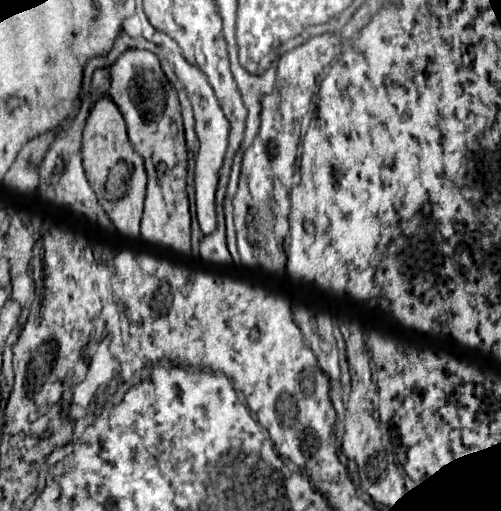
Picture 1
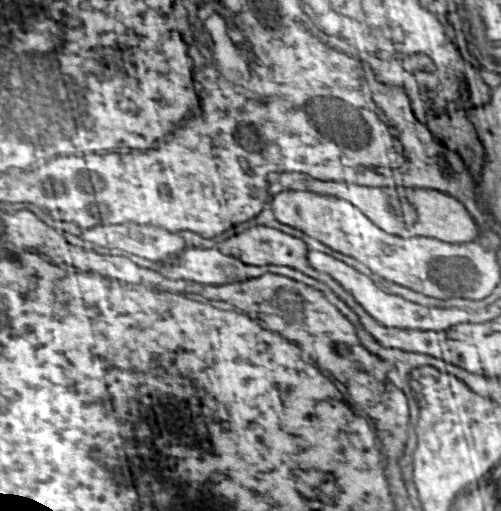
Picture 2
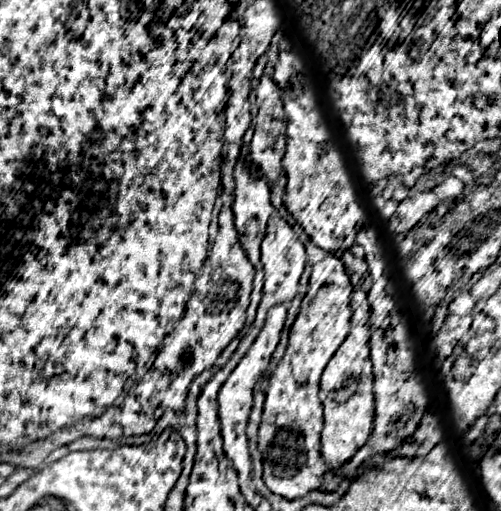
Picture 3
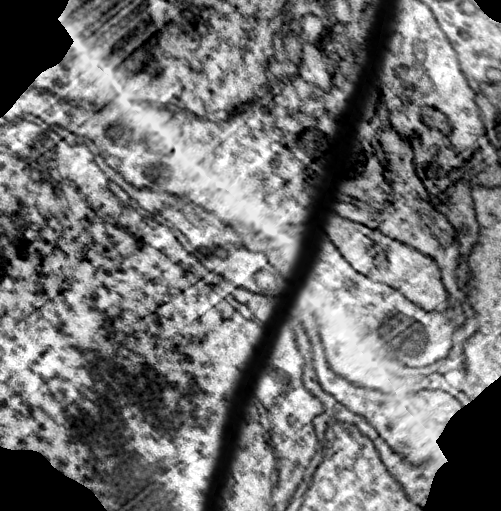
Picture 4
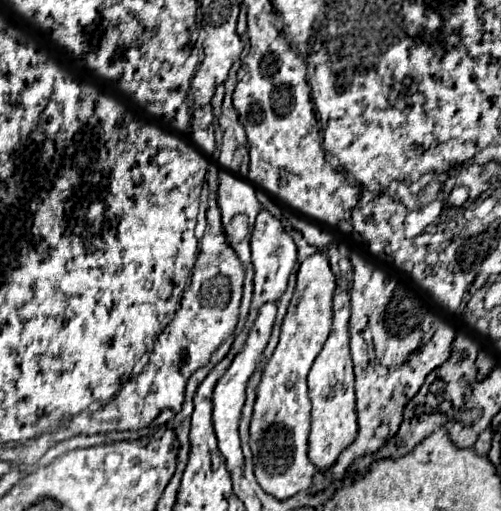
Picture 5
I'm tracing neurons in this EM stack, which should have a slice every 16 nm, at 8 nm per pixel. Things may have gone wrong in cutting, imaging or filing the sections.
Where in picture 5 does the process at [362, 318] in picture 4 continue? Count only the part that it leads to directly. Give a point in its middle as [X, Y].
[284, 389]

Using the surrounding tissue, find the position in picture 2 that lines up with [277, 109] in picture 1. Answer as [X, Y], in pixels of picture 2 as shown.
[369, 372]

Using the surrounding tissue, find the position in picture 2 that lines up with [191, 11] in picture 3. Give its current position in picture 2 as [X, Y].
[5, 295]

